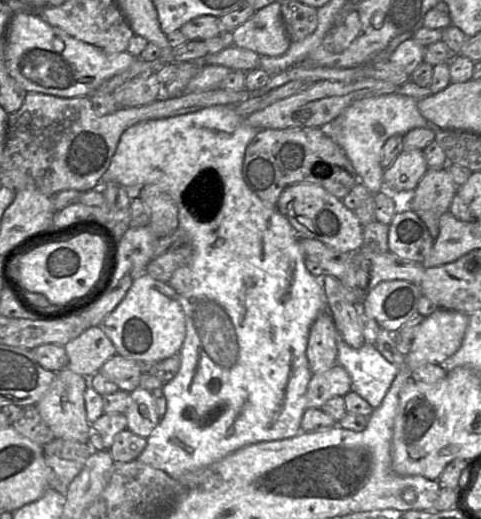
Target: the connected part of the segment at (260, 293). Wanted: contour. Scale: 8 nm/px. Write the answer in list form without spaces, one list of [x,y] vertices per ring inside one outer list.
[[[235,104],[213,105],[193,113],[140,122],[123,132],[110,166],[101,177],[100,184],[113,181],[126,187],[131,201],[139,196],[144,185],[162,186],[176,203],[179,227],[186,232],[188,244],[192,248],[191,285],[187,294],[179,296],[186,325],[186,336],[179,352],[180,368],[176,376],[162,387],[167,401],[166,413],[147,438],[145,449],[136,459],[164,471],[172,478],[210,465],[246,445],[290,438],[301,432],[301,421],[306,410],[306,391],[313,375],[307,358],[308,338],[313,322],[326,310],[326,296],[322,277],[312,275],[305,266],[305,254],[295,229],[276,205],[263,202],[248,187],[243,177],[246,147],[259,131],[247,123],[245,116],[237,113]]]

